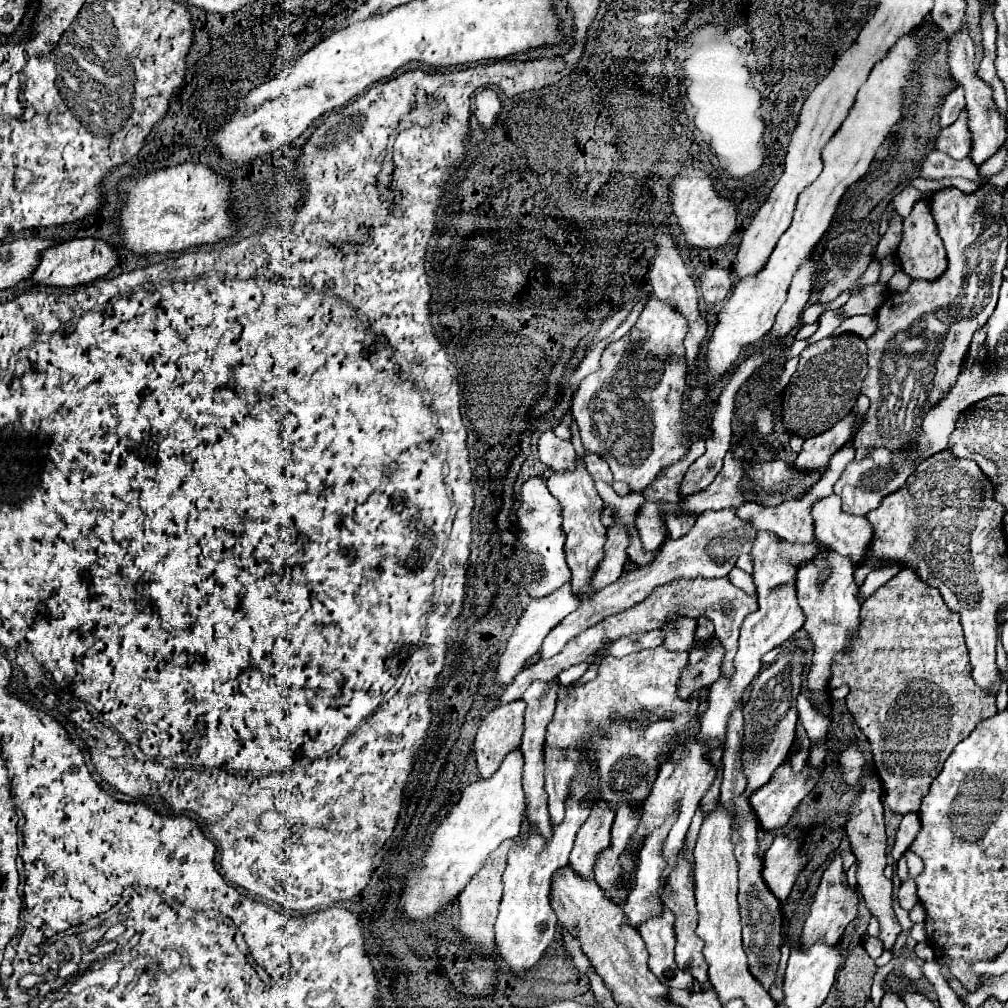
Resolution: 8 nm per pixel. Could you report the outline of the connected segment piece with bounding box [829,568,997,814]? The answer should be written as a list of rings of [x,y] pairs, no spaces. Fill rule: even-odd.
[[[901,570],[893,580],[889,580],[887,584],[883,584],[881,588],[877,588],[861,606],[861,628],[857,628],[857,636],[853,636],[853,644],[849,644],[849,652],[845,652],[845,656],[835,656],[833,662],[833,676],[829,680],[829,686],[843,686],[847,684],[851,688],[851,692],[847,694],[847,708],[855,718],[855,724],[861,728],[863,736],[867,738],[869,746],[871,746],[871,754],[873,754],[873,764],[875,770],[883,782],[883,790],[885,790],[885,802],[889,806],[891,812],[895,814],[907,814],[907,812],[919,812],[921,808],[921,800],[925,798],[925,794],[929,792],[929,786],[933,782],[933,778],[943,770],[945,760],[949,758],[949,754],[953,752],[953,748],[965,740],[973,726],[977,726],[981,720],[993,716],[993,712],[997,712],[995,708],[995,692],[981,688],[975,684],[973,676],[971,676],[971,662],[969,662],[969,650],[965,646],[965,638],[963,638],[963,628],[959,622],[959,616],[947,608],[947,604],[943,602],[941,594],[937,588],[925,584],[923,580],[917,578],[917,574],[913,574],[911,570]]]

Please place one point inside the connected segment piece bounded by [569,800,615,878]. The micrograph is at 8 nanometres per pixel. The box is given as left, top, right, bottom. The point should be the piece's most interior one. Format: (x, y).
(593, 836)

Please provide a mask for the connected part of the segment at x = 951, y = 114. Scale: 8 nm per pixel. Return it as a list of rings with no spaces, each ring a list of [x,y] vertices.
[[[957,86],[943,102],[941,112],[939,112],[939,128],[947,128],[949,124],[953,124],[959,116],[959,112],[965,108],[965,96],[963,96],[963,88]]]

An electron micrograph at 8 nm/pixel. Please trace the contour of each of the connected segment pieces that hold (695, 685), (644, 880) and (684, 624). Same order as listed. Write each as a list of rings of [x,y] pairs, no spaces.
[[[713,638],[709,646],[701,644],[689,652],[689,664],[685,666],[685,672],[681,672],[681,680],[679,680],[679,694],[683,700],[691,692],[705,688],[719,678],[723,652],[725,650],[717,638]]]
[[[673,812],[671,816],[667,816],[667,820],[655,828],[647,838],[645,838],[645,844],[643,848],[639,850],[639,864],[637,864],[637,880],[635,880],[635,886],[627,898],[627,902],[623,904],[623,912],[627,916],[627,922],[633,926],[633,928],[639,928],[641,922],[653,918],[653,916],[659,916],[663,912],[663,898],[659,894],[661,888],[665,888],[663,884],[663,870],[665,870],[665,858],[663,858],[663,842],[669,834],[669,828],[673,826],[673,820],[675,820],[677,812]]]
[[[681,618],[681,622],[671,622],[671,630],[663,628],[665,632],[665,642],[663,646],[669,650],[689,650],[691,642],[693,642],[693,634],[697,628],[697,620],[693,618]]]

